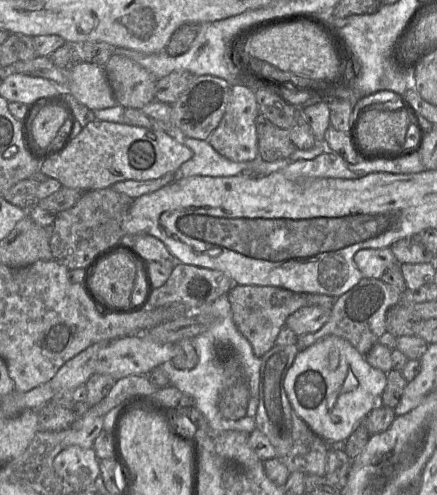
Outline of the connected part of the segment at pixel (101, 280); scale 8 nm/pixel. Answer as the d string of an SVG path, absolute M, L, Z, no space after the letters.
M123 251L116 252L102 260L92 272L89 285L92 291L104 302L111 306L124 308L133 305L130 302L133 290L137 268L139 266L134 262L127 253Z

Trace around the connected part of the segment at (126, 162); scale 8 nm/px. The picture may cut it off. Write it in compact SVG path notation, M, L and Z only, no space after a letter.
M95 119L82 127L65 151L40 163L39 171L46 177L57 179L62 186L85 192L111 187L123 180L151 180L175 173L192 155L187 146L165 131Z

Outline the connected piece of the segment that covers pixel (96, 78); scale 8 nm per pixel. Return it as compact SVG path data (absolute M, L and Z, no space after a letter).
M85 62L70 67L67 95L92 111L117 104L104 66Z

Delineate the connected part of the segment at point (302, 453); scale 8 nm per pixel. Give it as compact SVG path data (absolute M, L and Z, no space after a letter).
M297 344L288 346L274 345L261 357L259 404L256 414L256 428L259 429L274 446L276 458L281 460L289 472L301 472L326 477L328 443L316 435L300 419L291 407L285 392L284 378L298 353Z

